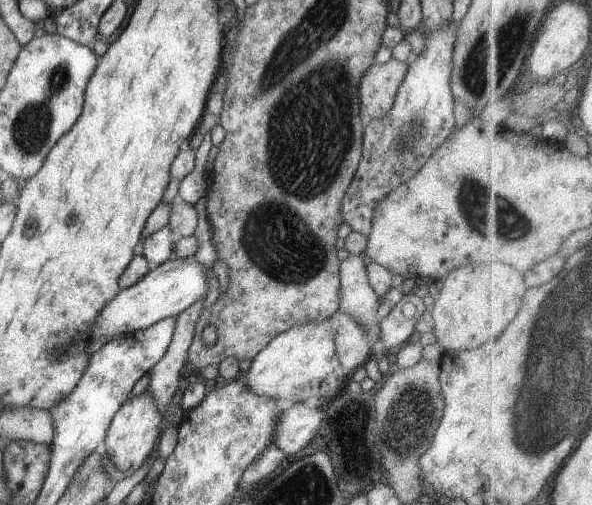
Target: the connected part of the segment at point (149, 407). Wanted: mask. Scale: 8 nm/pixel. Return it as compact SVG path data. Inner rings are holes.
M148 391L136 397L128 398L119 407L107 427L105 437L105 455L118 471L129 475L132 471L136 471L152 455L154 445L158 443L158 437L162 433L162 427L160 427L162 417L164 417L163 410L157 406L153 395Z

